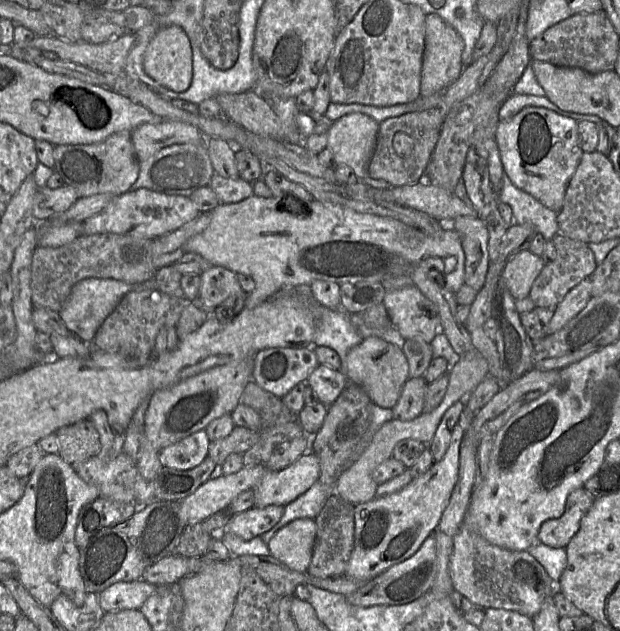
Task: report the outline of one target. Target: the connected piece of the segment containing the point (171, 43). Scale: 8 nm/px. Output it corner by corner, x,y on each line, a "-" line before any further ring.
170,25
157,31
143,55
148,76
174,92
186,91
192,82
192,49
185,31

